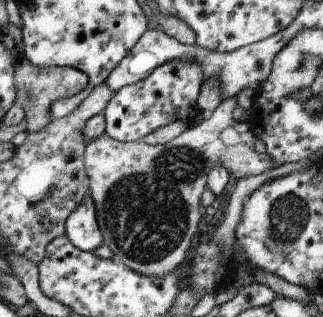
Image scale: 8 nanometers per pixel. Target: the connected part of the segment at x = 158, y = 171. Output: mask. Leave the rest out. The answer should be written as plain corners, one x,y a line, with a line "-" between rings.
244,88
237,95
223,99
209,115
163,145
140,141
123,143
106,134
85,144
83,168
88,180
87,194
94,204
103,245
110,248
114,260
140,276
166,276
184,262
190,250
190,240
200,218
200,194
206,186
208,172
220,164
239,180
274,166
270,156
254,150
255,134
247,123
232,118
236,105
249,110
253,93

